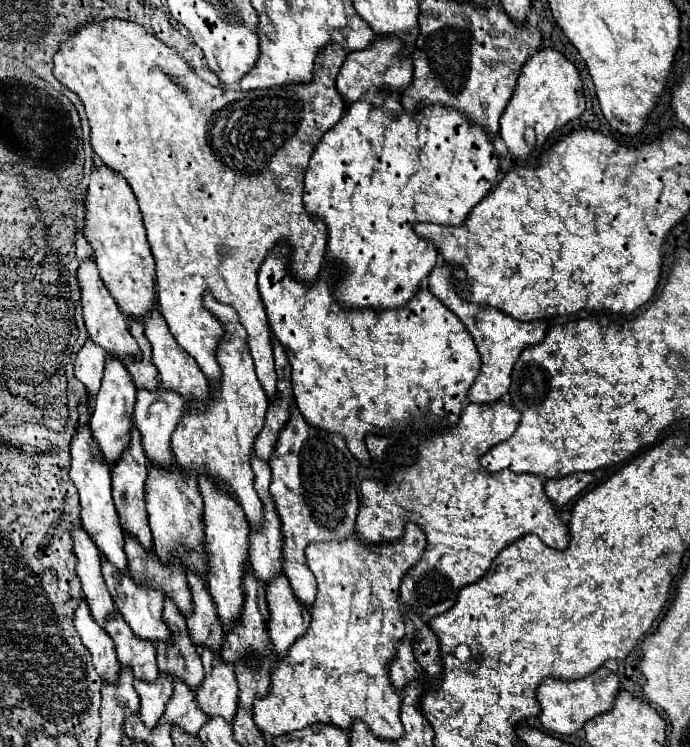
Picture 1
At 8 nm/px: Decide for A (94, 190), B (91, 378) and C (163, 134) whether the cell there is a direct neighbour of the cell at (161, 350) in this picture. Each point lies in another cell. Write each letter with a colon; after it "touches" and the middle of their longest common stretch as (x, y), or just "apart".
A: touches (150, 310)
B: apart
C: touches (181, 346)

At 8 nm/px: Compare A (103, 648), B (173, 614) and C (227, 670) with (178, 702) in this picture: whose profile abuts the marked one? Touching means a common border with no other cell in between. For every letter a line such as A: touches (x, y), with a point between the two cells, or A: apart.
A: apart
B: touches (186, 683)
C: touches (200, 706)

